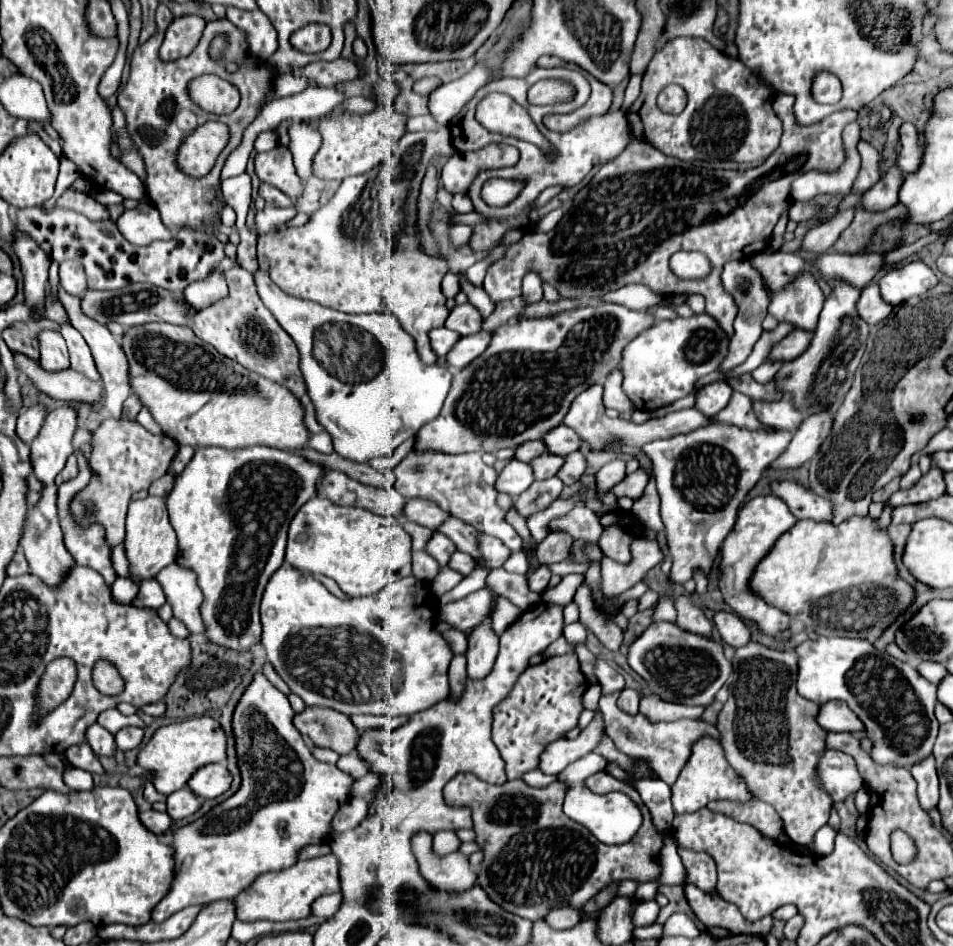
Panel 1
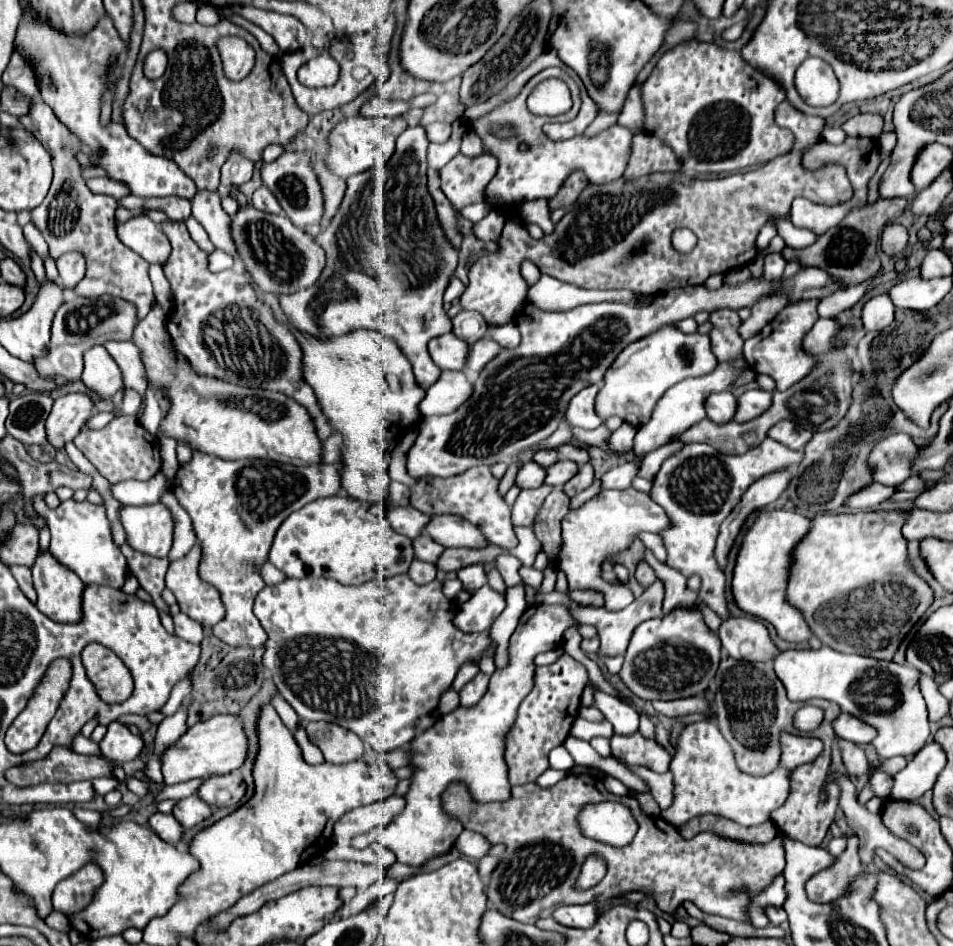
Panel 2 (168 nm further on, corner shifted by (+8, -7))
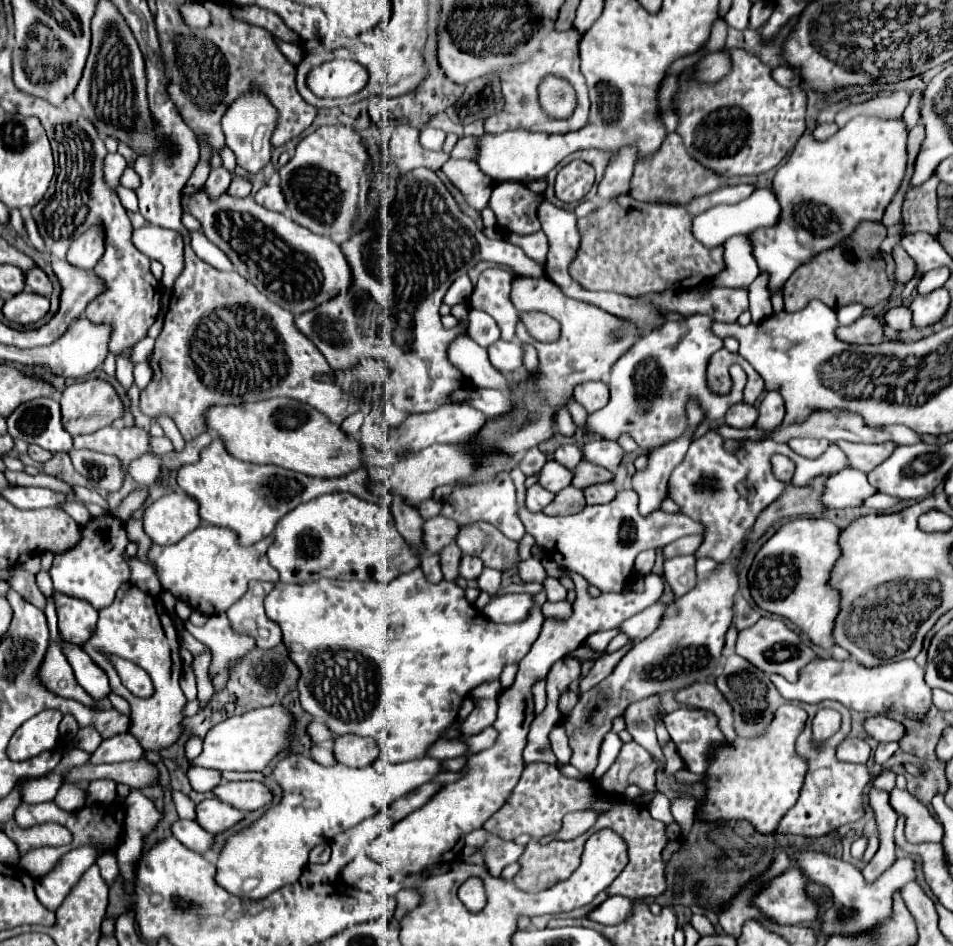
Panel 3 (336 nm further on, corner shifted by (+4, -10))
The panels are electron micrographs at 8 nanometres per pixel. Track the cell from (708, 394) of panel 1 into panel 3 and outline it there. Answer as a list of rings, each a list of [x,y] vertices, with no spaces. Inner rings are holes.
[[[736,403],[734,407],[730,407],[730,411],[724,415],[724,421],[730,425],[730,427],[738,427],[738,429],[746,429],[746,427],[752,427],[754,421],[758,417],[758,411],[756,407],[748,405],[748,403]]]

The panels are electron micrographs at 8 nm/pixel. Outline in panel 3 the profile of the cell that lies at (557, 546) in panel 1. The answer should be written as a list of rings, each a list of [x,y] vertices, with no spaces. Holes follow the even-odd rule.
[[[566,487],[560,493],[556,493],[556,499],[544,509],[544,513],[552,515],[552,513],[578,513],[586,507],[584,495],[580,489],[574,487]]]

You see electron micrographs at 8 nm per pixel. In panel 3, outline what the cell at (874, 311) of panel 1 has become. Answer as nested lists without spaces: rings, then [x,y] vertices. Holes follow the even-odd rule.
[[[904,305],[886,309],[886,313],[884,313],[884,325],[892,327],[894,331],[908,331],[908,329],[912,329],[910,309],[906,309]]]

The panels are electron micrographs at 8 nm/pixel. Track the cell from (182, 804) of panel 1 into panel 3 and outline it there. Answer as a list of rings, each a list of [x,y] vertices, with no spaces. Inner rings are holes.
[[[204,799],[202,803],[196,805],[196,823],[210,833],[226,831],[242,817],[244,817],[242,811],[234,809],[232,805],[222,803],[218,799]]]

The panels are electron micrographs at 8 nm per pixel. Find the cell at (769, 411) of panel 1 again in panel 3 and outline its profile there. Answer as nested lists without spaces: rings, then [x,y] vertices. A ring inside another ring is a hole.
[[[790,439],[790,449],[796,451],[798,455],[804,455],[804,457],[820,457],[826,447],[828,447],[828,441],[826,439]]]

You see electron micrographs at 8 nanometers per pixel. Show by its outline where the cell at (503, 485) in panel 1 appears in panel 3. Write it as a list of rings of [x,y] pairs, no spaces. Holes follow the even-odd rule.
[[[546,461],[546,465],[538,471],[538,485],[542,485],[552,493],[558,493],[560,489],[568,487],[570,479],[572,479],[572,471],[556,461]]]

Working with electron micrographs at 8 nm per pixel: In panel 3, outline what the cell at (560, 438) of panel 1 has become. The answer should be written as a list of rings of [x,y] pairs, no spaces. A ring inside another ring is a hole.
[[[592,439],[590,443],[586,443],[582,447],[582,453],[584,453],[586,461],[590,461],[594,465],[602,465],[608,471],[616,471],[618,463],[624,455],[622,447],[616,441],[610,441],[610,439],[602,439],[602,441]]]

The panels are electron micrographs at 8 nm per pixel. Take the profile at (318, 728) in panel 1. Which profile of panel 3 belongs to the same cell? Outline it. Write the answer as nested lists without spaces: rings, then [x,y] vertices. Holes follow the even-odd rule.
[[[334,735],[334,757],[348,767],[366,767],[380,755],[378,745],[370,737]]]

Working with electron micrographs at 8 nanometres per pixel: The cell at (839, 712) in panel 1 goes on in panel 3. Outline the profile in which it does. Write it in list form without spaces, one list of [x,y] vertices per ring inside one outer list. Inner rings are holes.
[[[878,715],[878,717],[868,717],[868,719],[864,721],[864,729],[866,729],[866,733],[868,733],[872,739],[876,739],[878,743],[900,741],[900,737],[904,735],[904,727],[902,727],[898,721],[890,719],[890,717],[882,717],[882,715]]]

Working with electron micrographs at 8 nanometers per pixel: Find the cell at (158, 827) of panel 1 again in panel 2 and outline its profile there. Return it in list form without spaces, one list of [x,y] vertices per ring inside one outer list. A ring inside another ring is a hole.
[[[156,812],[156,814],[150,818],[150,828],[152,828],[162,840],[166,840],[168,844],[176,844],[176,842],[180,842],[182,836],[184,836],[182,824],[180,824],[172,814],[160,814],[160,812]]]

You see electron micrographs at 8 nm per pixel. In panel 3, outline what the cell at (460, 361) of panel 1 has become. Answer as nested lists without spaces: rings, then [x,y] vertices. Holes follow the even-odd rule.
[[[500,339],[488,347],[488,357],[490,357],[490,363],[494,363],[494,369],[508,375],[522,365],[522,345],[520,341]]]

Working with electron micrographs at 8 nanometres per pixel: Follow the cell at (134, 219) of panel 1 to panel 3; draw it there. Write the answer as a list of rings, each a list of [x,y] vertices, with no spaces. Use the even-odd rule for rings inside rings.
[[[144,225],[134,229],[132,243],[148,259],[156,259],[164,265],[162,287],[164,291],[170,291],[178,273],[184,269],[184,243],[180,233],[156,225]]]

